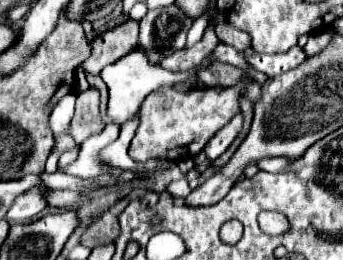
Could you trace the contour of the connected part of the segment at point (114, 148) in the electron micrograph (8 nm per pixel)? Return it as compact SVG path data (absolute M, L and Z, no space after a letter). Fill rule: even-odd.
M128 121L128 125L124 125L124 129L120 129L120 137L114 143L110 143L106 149L100 151L98 159L104 165L118 167L118 169L130 169L130 171L145 171L163 167L170 163L176 163L166 159L151 159L145 163L132 161L128 157L128 145L130 145L130 141L134 137L136 125L138 125L138 121Z

